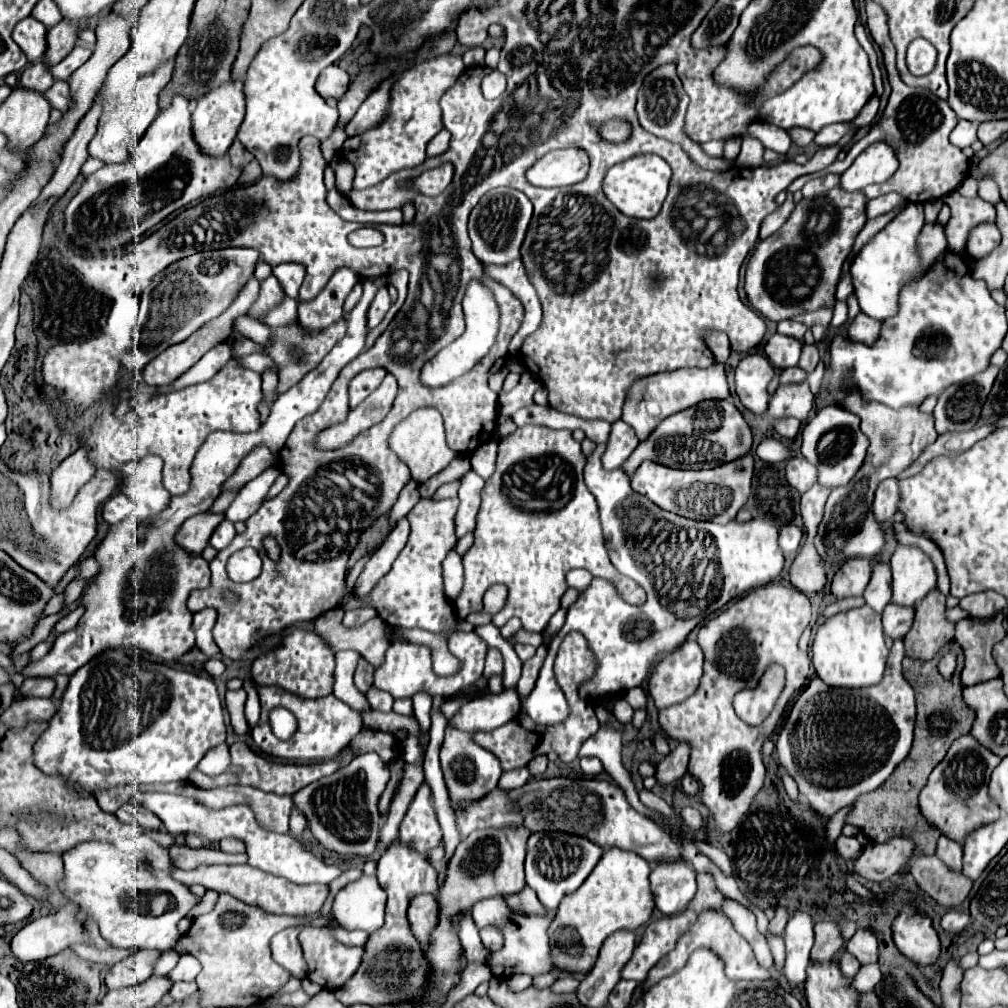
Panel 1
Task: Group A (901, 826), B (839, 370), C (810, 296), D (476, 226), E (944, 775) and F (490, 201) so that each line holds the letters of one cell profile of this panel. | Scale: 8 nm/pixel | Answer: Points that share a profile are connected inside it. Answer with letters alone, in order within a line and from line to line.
A
B
C
D F
E

